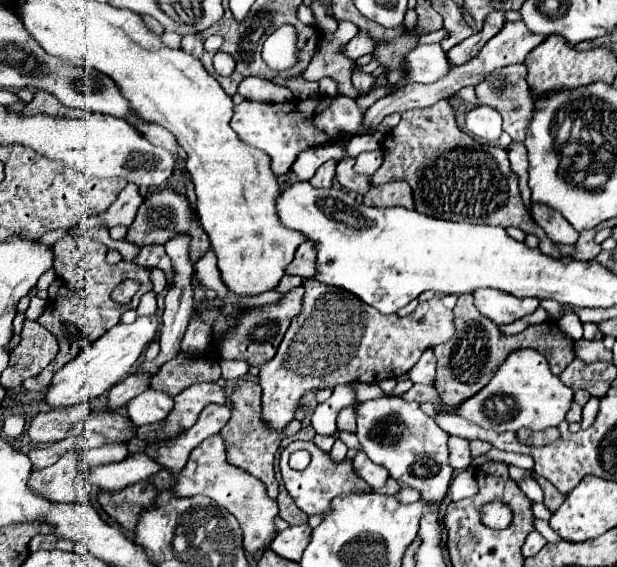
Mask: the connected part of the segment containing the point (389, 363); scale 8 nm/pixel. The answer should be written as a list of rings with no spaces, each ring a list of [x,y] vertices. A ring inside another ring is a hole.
[[[304,279],[302,287],[304,287],[304,299],[300,315],[292,319],[290,329],[286,331],[278,347],[276,357],[260,367],[262,419],[268,421],[274,429],[284,429],[294,419],[306,389],[322,389],[322,385],[334,389],[340,383],[356,383],[356,381],[378,383],[382,379],[400,377],[418,363],[420,355],[428,347],[448,341],[454,333],[452,323],[454,315],[450,309],[442,305],[440,297],[420,301],[416,311],[412,311],[406,317],[398,317],[398,315],[382,315],[374,307],[368,307],[364,301],[356,299],[356,295],[340,291],[340,287],[328,287],[326,283],[320,283],[316,279]]]

